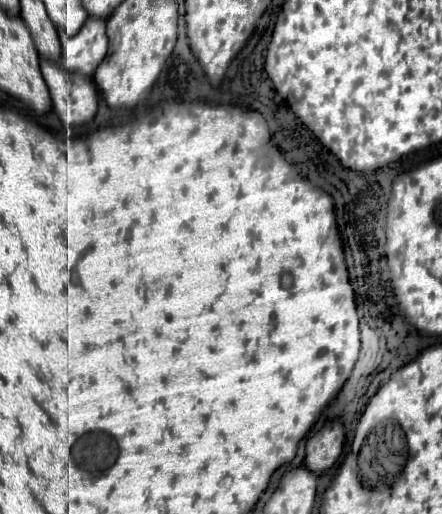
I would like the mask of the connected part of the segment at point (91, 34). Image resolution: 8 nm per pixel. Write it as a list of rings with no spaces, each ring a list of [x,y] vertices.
[[[88,17],[76,35],[68,37],[64,31],[60,31],[60,41],[62,67],[92,77],[108,49],[106,21],[92,21],[92,17]]]

